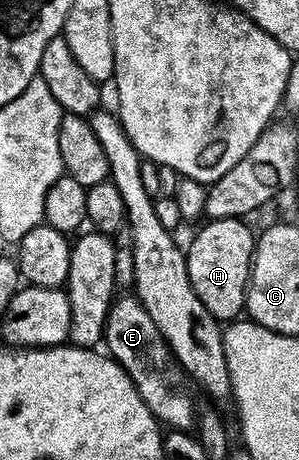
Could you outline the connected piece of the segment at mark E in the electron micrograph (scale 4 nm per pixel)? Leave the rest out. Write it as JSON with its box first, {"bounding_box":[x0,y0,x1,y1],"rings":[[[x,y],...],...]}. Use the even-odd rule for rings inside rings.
{"bounding_box":[104,296,196,431],"rings":[[[119,296],[111,305],[106,320],[104,349],[132,379],[140,399],[144,399],[158,422],[174,431],[190,431],[195,428],[196,408],[186,390],[188,381],[182,366],[174,357],[174,352],[166,346],[166,340],[160,335],[156,323],[152,323],[152,315],[144,311],[137,296]]]}

